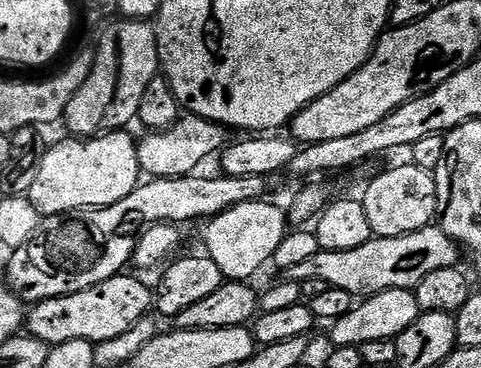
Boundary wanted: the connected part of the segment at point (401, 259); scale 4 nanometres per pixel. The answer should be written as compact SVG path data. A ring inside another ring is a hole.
M433 225L402 237L389 239L373 239L366 245L358 245L358 249L342 249L341 251L319 251L307 261L294 265L286 275L291 282L302 283L311 279L324 281L328 287L337 287L354 297L367 297L388 291L391 287L415 289L422 277L434 273L434 269L455 267L461 261L461 248L455 241Z

